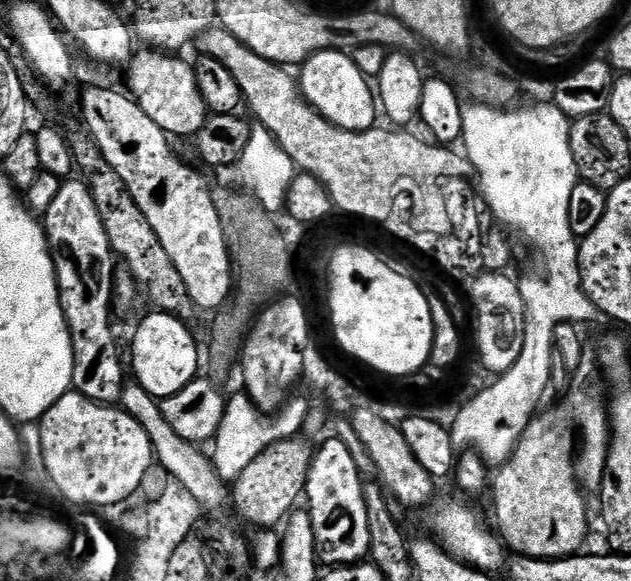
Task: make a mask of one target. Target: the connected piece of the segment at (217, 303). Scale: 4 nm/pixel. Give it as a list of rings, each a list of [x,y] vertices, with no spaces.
[[[84,89],[80,114],[104,158],[127,183],[132,198],[147,216],[160,245],[164,246],[184,278],[195,305],[199,309],[220,309],[231,299],[232,261],[230,247],[226,245],[226,231],[214,205],[214,192],[209,182],[174,153],[171,137],[160,130],[134,97],[125,91]]]

